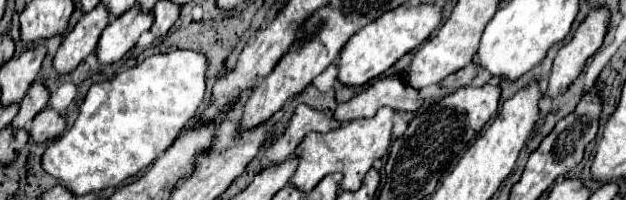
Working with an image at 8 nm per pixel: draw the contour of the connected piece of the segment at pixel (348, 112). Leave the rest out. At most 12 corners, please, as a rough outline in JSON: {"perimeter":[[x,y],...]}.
{"perimeter":[[388,75],[340,103],[340,121],[372,117],[384,105],[416,111],[420,91]]}

